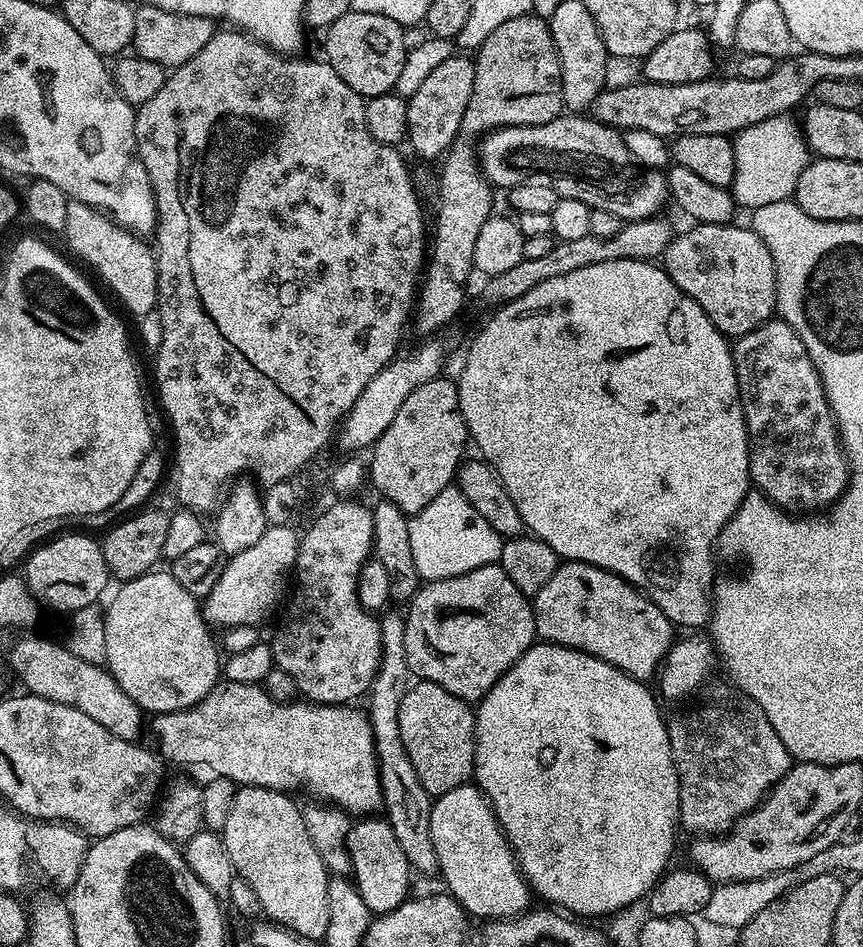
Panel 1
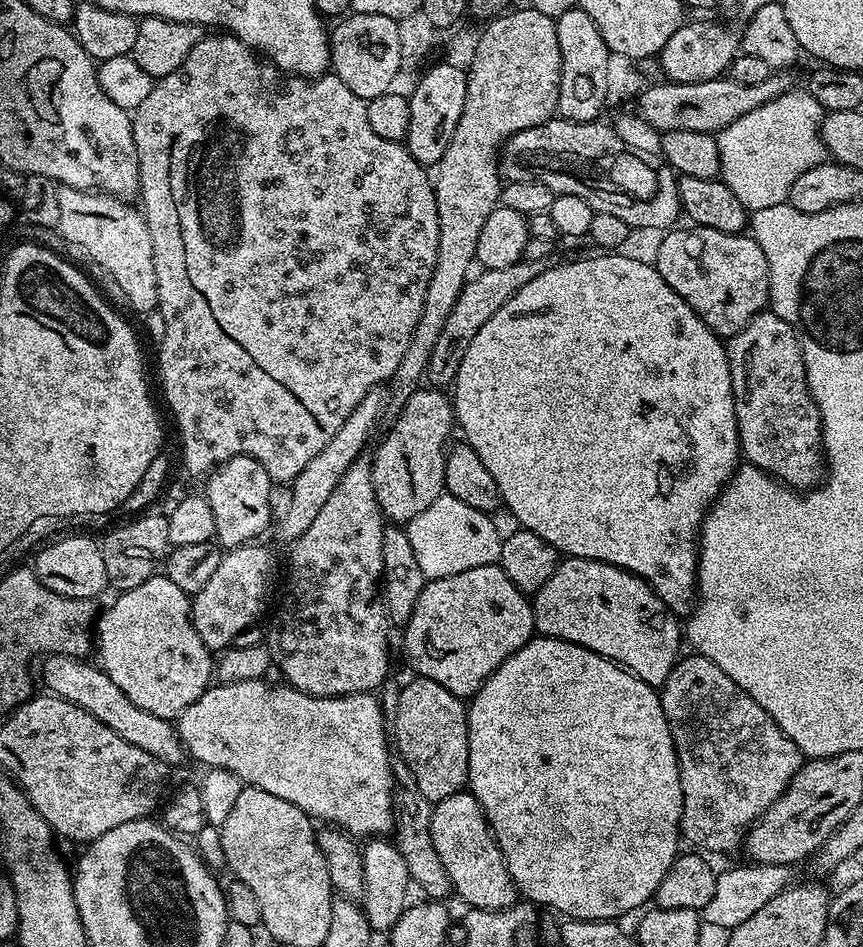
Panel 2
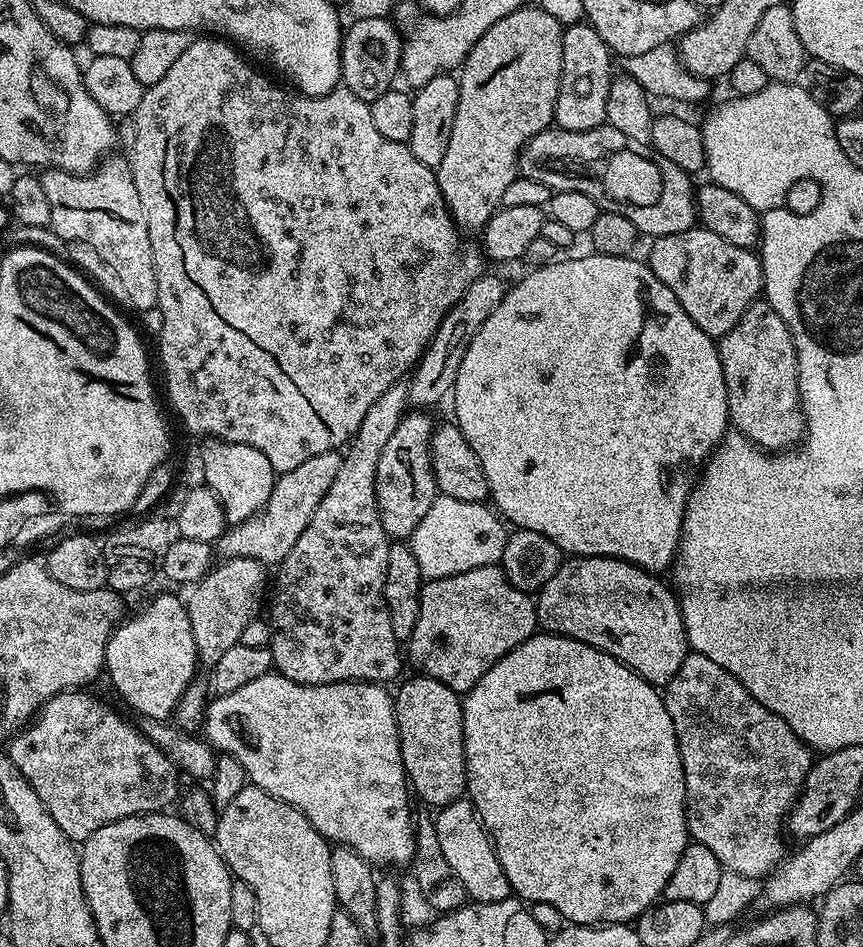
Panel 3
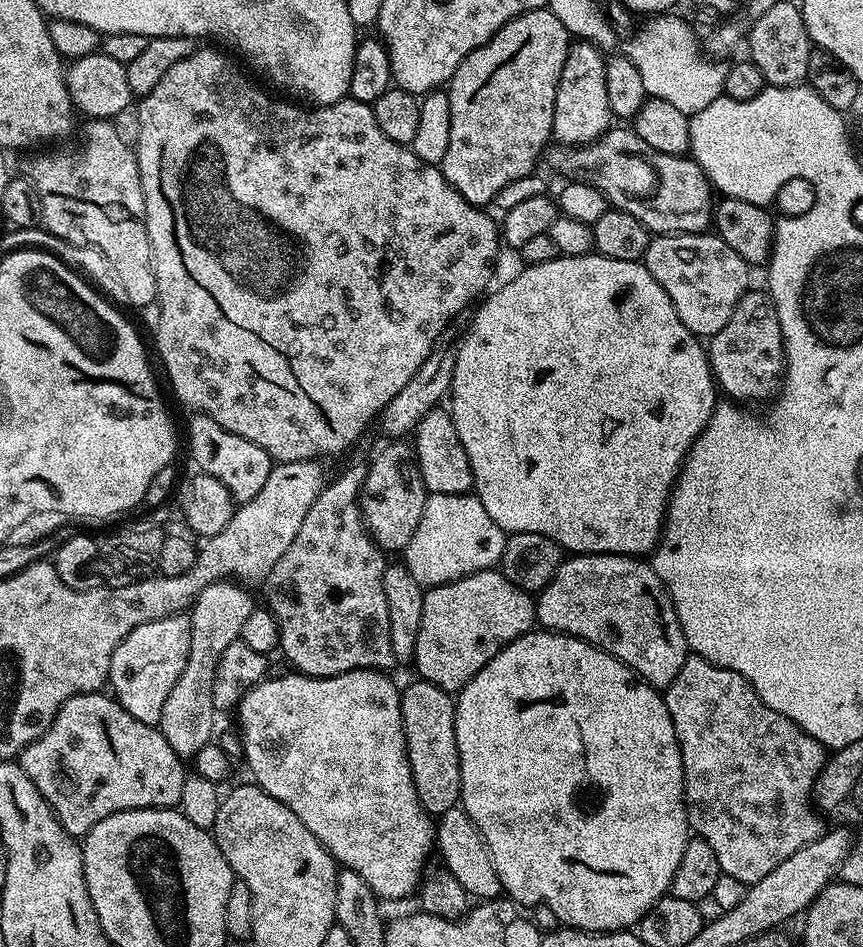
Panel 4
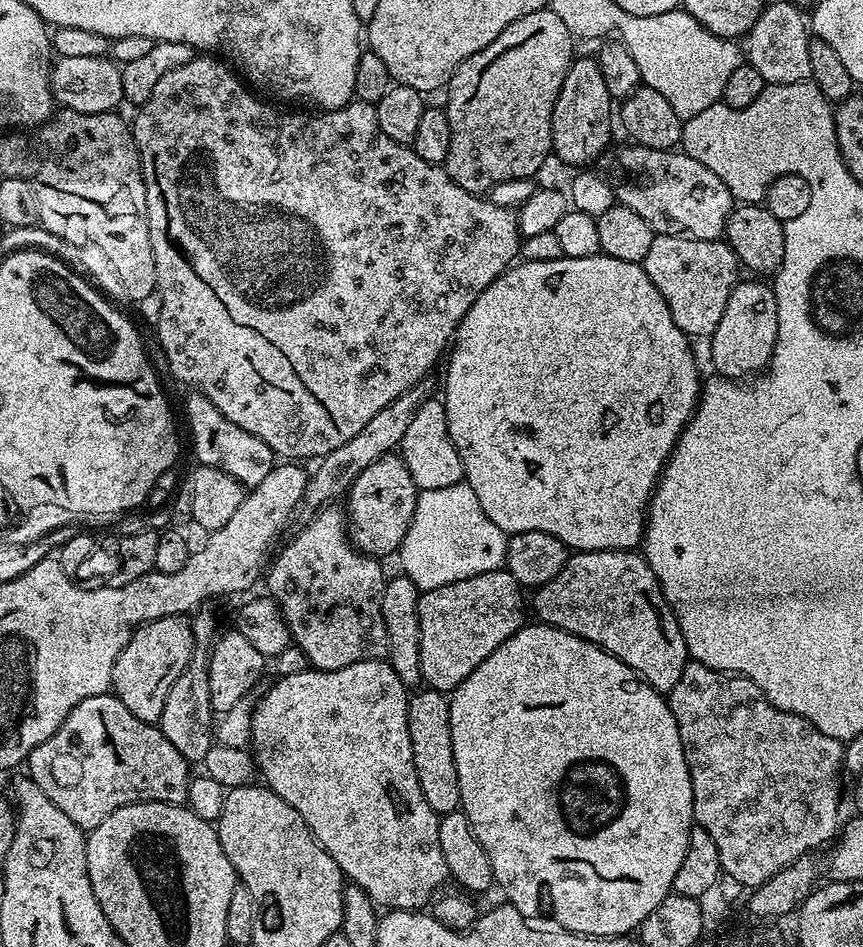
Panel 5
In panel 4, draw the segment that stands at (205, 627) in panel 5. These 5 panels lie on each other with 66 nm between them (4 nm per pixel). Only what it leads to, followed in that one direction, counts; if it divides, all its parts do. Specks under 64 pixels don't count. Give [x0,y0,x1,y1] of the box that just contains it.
[157,580,254,760]

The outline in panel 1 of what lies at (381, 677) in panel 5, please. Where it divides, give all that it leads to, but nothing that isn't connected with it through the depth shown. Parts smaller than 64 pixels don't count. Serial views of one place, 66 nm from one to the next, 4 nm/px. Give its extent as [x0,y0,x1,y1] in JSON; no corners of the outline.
[152,682,384,817]

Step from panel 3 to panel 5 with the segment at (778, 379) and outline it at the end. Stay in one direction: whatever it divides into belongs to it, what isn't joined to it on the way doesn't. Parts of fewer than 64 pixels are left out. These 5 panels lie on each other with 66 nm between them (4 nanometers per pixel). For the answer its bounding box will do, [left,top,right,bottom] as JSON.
[710,278,778,378]

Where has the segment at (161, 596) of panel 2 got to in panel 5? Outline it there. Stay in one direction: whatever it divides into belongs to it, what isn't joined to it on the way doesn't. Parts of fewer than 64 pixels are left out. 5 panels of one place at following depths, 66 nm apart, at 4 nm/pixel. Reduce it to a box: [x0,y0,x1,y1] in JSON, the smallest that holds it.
[112,616,192,724]

